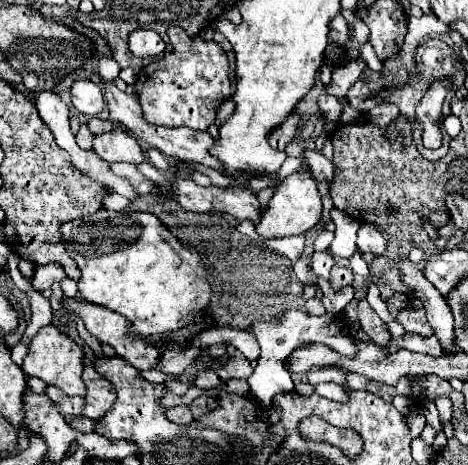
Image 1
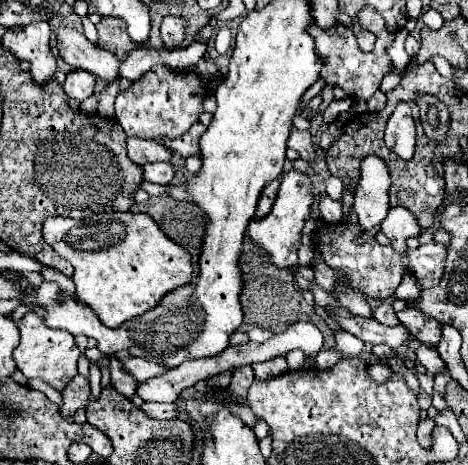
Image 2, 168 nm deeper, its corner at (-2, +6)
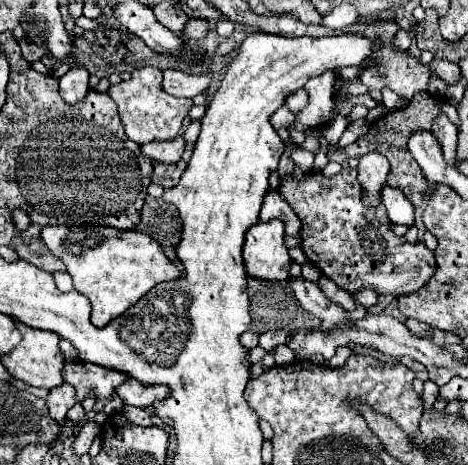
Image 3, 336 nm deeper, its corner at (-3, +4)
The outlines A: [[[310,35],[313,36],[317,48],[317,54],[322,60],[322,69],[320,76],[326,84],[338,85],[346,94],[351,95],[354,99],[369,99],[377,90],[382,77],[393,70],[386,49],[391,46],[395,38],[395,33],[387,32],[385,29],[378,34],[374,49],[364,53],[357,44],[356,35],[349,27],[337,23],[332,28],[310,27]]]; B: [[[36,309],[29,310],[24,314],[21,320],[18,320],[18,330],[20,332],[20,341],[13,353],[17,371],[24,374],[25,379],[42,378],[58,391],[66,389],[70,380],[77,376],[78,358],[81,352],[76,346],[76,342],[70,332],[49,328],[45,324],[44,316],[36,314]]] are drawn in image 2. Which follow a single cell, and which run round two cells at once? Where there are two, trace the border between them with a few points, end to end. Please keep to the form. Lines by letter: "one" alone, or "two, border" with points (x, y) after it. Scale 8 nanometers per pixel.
A: one
B: one

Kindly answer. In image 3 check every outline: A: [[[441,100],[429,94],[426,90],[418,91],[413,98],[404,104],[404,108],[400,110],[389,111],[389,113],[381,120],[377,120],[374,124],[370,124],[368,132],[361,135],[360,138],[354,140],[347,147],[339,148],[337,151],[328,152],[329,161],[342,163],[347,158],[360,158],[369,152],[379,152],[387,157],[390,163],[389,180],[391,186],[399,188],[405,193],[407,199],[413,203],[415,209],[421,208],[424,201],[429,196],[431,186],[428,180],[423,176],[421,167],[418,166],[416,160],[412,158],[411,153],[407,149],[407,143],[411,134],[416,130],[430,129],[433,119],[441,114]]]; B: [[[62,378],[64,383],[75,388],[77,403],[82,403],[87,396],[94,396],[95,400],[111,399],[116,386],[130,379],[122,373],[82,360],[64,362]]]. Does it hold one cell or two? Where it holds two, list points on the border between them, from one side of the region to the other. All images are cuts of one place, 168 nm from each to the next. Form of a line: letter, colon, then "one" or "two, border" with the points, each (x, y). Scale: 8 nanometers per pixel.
A: one
B: one

